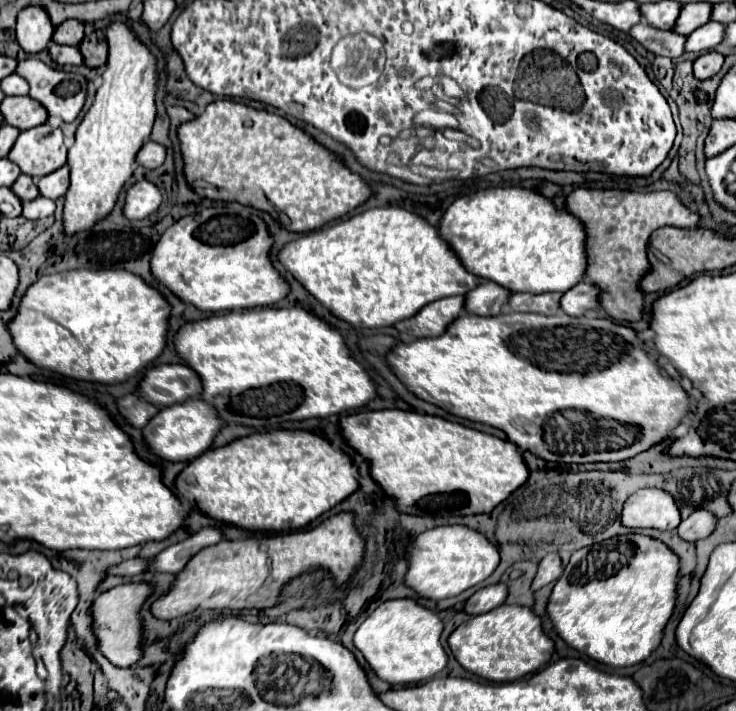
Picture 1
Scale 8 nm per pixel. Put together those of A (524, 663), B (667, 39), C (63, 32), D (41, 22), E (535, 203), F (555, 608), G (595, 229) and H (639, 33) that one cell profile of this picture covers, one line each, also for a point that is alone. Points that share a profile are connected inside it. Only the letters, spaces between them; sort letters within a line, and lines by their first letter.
A
B H
C
D
E
F
G

